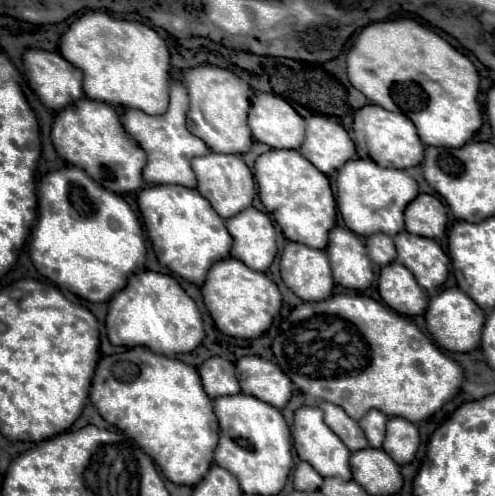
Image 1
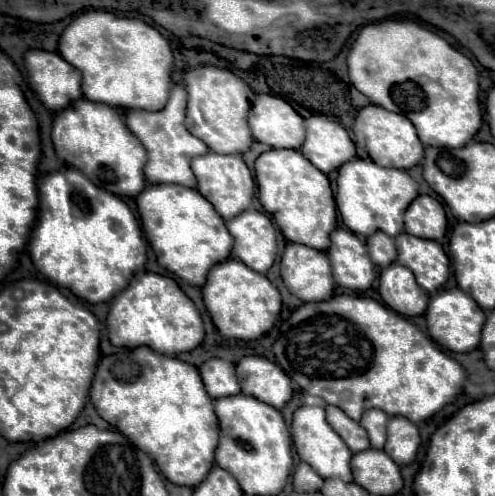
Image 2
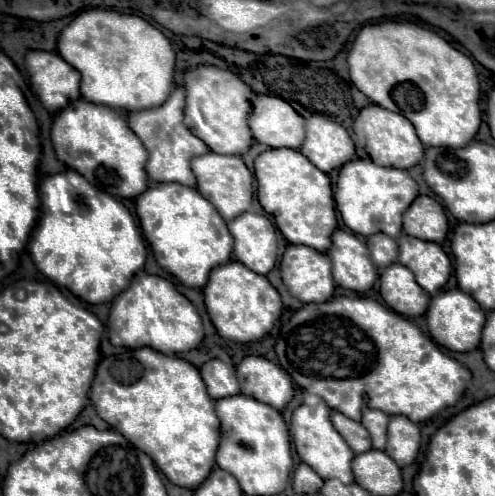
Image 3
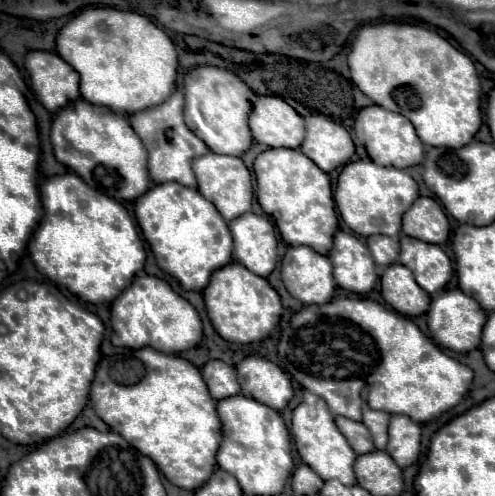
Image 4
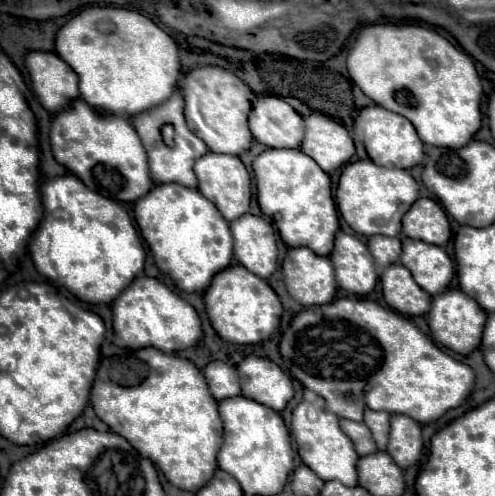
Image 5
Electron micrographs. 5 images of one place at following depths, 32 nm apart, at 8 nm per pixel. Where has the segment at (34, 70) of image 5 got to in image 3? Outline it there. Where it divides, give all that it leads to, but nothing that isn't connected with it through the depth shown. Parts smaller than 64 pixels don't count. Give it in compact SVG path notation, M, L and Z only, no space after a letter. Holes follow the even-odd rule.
M30 50L26 54L30 84L46 110L58 112L80 98L80 72L56 52Z

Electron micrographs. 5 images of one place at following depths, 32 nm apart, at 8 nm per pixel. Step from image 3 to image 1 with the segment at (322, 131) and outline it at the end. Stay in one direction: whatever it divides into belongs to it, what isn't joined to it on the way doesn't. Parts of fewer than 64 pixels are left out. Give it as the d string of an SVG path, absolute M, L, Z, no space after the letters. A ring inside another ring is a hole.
M315 112L304 118L305 138L300 152L324 174L338 170L356 156L354 142L338 120Z

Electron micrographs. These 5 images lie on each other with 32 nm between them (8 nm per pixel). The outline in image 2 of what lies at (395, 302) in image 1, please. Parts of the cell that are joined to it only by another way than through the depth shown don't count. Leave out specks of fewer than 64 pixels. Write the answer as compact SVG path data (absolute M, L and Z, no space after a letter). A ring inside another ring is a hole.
M398 262L380 272L380 296L392 310L410 318L424 314L430 300L428 292L416 284L414 274Z

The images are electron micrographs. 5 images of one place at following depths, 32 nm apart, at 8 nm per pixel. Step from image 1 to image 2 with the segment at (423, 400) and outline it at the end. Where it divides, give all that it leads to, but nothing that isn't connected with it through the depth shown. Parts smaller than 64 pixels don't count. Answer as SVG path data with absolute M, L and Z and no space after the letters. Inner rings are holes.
M340 294L320 304L302 304L284 322L284 334L280 334L280 344L274 344L274 354L302 390L340 408L352 420L360 420L368 408L378 408L390 416L406 416L412 422L428 420L446 404L452 404L468 380L466 370L420 332L411 319L368 296Z

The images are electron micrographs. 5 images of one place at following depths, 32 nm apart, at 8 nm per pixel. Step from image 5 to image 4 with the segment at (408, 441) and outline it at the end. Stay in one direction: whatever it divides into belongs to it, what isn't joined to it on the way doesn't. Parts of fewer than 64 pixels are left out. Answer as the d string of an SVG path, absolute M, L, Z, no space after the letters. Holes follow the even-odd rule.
M392 416L390 418L390 440L386 452L396 460L400 468L408 468L418 460L420 454L420 426L412 422L408 416Z

